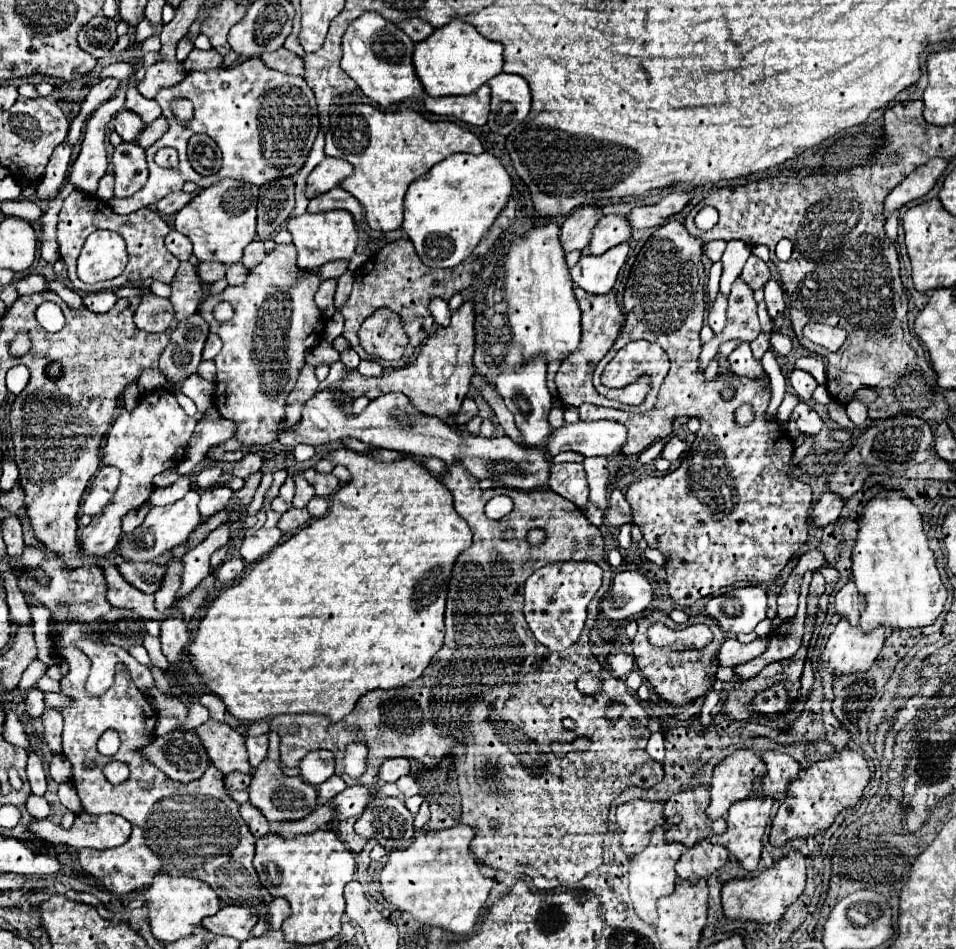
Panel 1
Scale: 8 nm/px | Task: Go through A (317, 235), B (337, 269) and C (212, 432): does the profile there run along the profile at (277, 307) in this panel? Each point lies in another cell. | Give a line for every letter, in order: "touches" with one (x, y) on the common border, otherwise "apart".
A: touches (295, 260)
B: touches (317, 276)
C: touches (227, 419)

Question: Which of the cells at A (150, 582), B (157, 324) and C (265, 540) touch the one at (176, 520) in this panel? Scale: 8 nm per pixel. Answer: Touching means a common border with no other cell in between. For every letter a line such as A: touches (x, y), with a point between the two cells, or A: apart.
A: touches (137, 561)
B: apart
C: apart

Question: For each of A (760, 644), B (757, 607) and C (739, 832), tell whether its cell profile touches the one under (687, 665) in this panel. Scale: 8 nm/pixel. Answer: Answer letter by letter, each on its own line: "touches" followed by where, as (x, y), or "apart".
A: touches (718, 651)
B: touches (717, 624)
C: apart

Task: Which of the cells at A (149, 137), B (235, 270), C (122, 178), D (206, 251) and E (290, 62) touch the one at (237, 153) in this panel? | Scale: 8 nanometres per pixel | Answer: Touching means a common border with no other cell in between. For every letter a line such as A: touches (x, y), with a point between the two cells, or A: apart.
A: touches (163, 133)
B: apart
C: touches (142, 186)
D: touches (231, 178)
E: touches (278, 71)

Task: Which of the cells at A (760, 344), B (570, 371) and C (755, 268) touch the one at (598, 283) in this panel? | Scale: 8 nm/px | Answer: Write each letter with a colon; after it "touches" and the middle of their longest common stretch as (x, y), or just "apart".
A: apart
B: touches (591, 293)
C: apart

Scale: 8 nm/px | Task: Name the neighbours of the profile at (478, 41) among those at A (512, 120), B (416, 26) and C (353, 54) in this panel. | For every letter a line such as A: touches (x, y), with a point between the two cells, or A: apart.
A: touches (494, 76)
B: touches (425, 37)
C: touches (414, 70)

